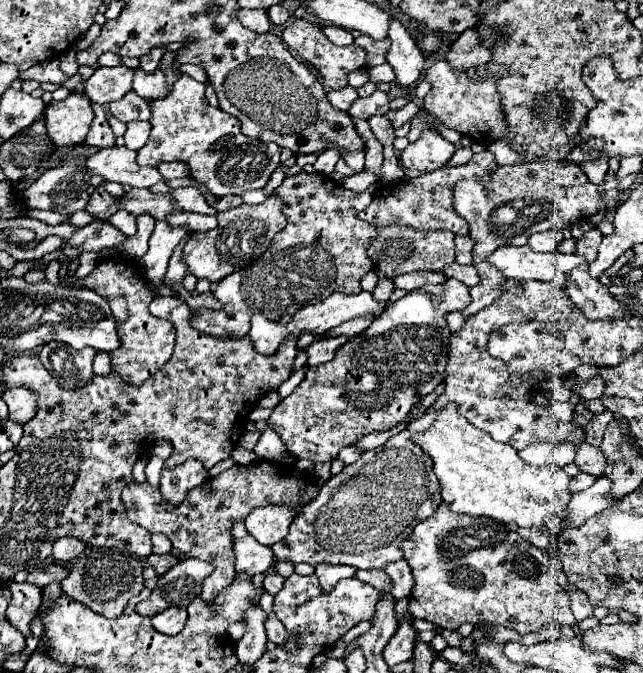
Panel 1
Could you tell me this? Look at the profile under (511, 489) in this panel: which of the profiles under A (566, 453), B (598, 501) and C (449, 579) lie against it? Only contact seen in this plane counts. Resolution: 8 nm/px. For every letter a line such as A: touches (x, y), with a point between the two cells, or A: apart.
A: touches (536, 465)
B: touches (566, 509)
C: touches (473, 515)

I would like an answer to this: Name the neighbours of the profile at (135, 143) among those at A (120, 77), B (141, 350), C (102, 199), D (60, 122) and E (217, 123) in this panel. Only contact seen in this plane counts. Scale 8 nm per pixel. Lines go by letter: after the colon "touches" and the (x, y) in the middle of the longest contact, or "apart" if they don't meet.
A: apart
B: apart
C: apart
D: apart
E: touches (147, 138)

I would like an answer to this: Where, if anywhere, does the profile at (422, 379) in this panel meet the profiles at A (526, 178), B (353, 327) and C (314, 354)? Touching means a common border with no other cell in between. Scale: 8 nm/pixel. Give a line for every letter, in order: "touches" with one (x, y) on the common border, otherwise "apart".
A: touches (470, 300)
B: touches (367, 328)
C: touches (334, 355)

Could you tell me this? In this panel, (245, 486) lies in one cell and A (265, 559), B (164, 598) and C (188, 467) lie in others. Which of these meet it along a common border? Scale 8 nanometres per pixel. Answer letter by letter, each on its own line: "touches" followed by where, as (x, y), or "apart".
A: touches (233, 557)
B: touches (207, 574)
C: touches (182, 497)

